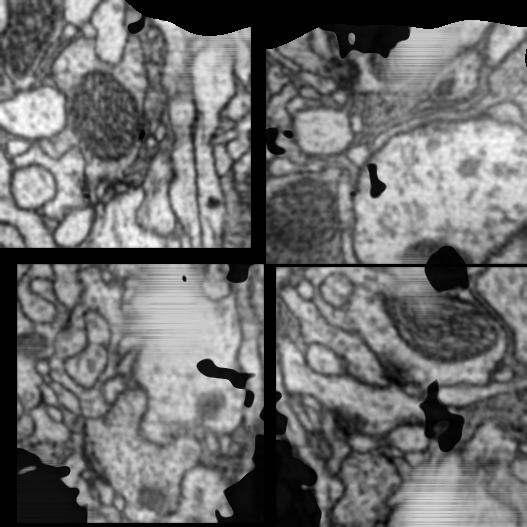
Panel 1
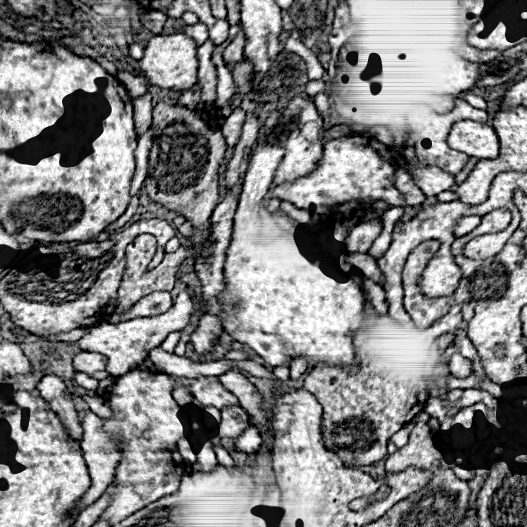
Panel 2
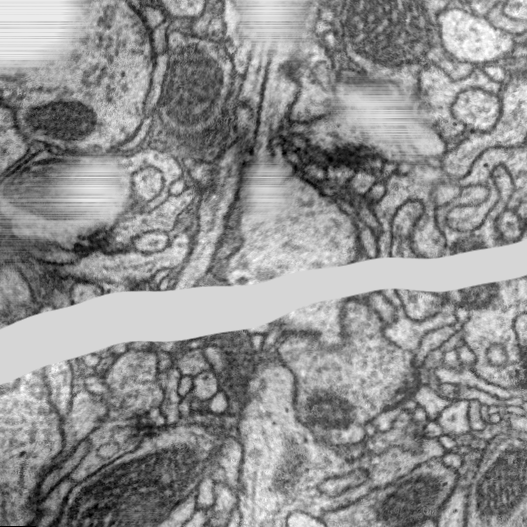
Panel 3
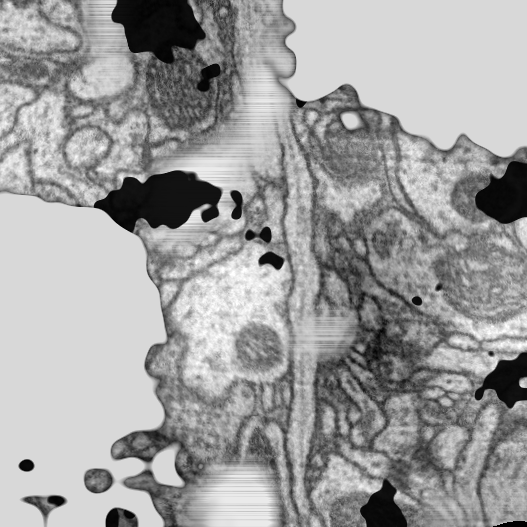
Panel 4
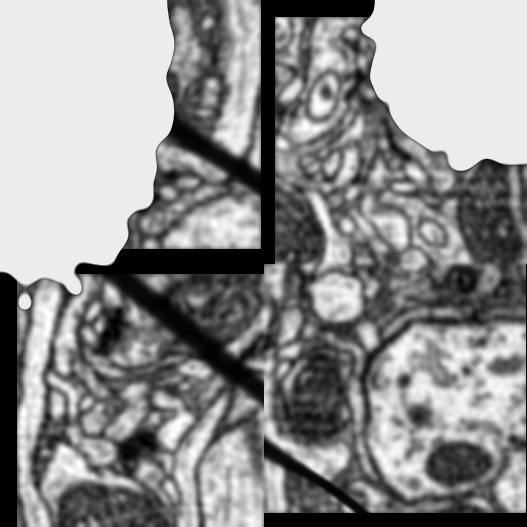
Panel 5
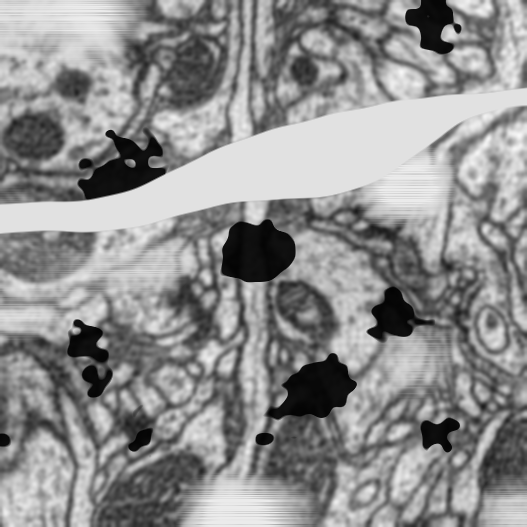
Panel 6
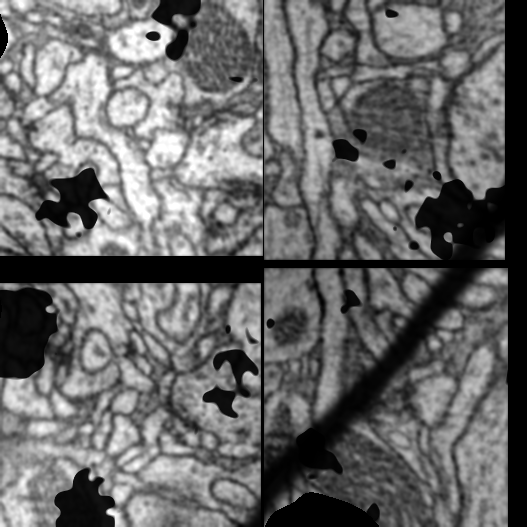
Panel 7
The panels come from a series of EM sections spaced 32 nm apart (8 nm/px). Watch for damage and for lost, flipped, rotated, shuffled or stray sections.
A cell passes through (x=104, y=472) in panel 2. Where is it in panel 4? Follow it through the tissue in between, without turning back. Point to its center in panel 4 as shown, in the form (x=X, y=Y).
(x=445, y=450)

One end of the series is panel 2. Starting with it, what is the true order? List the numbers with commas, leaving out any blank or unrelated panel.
2, 3, 1, 7, 4, 5, 6

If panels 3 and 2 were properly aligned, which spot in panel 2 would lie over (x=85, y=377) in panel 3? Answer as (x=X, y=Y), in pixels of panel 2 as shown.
(x=89, y=400)

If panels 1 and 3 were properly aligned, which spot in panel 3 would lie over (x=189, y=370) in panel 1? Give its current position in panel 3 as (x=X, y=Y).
(x=300, y=244)

